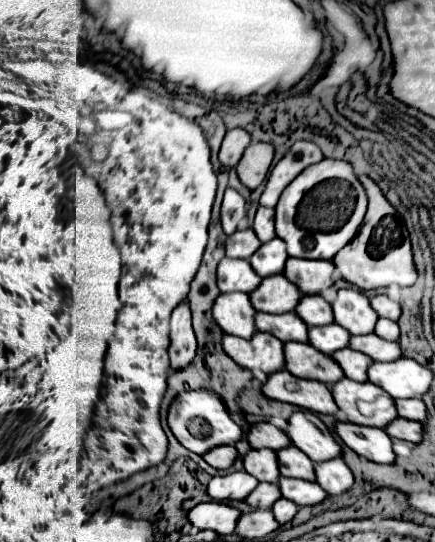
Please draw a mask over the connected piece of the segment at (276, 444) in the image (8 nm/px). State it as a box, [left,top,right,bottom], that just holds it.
[247,423,291,451]

